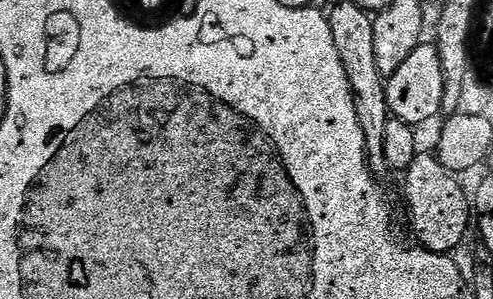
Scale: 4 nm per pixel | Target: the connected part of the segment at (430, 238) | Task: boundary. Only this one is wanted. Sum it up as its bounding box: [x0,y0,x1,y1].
[404,152,472,255]

